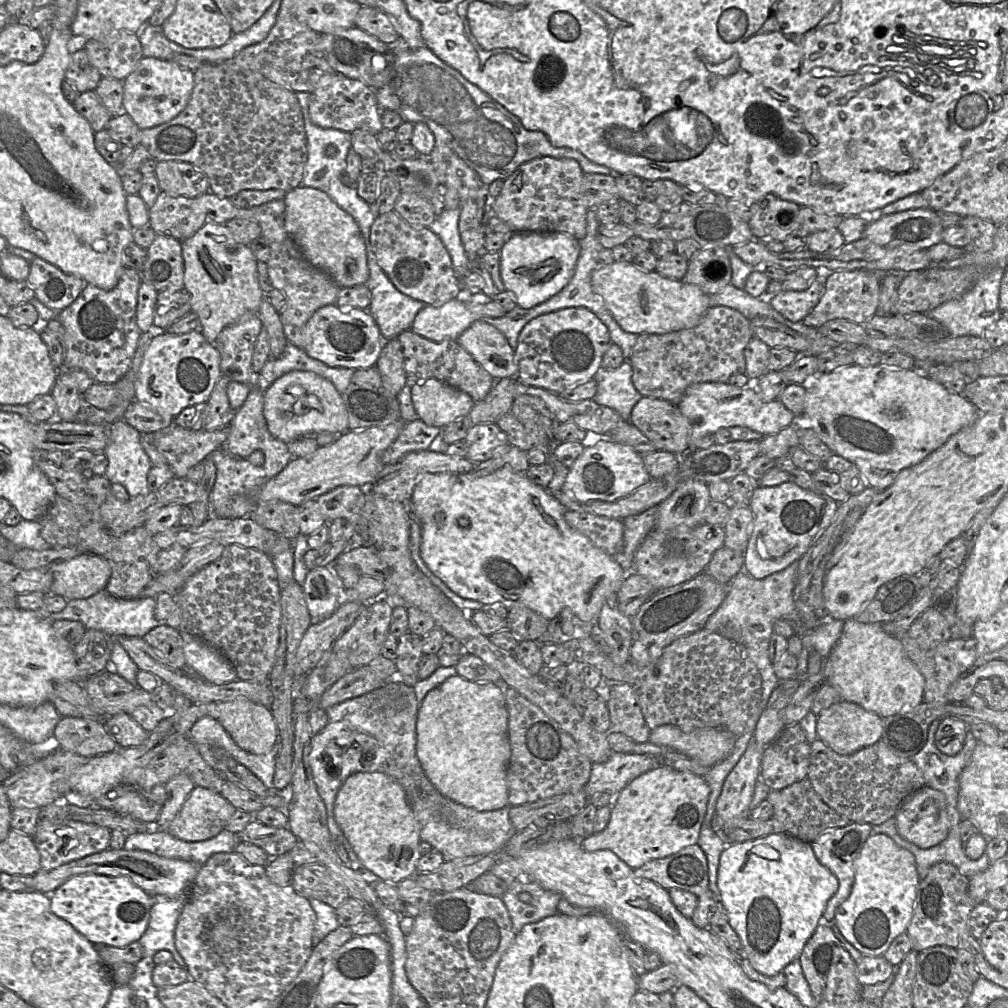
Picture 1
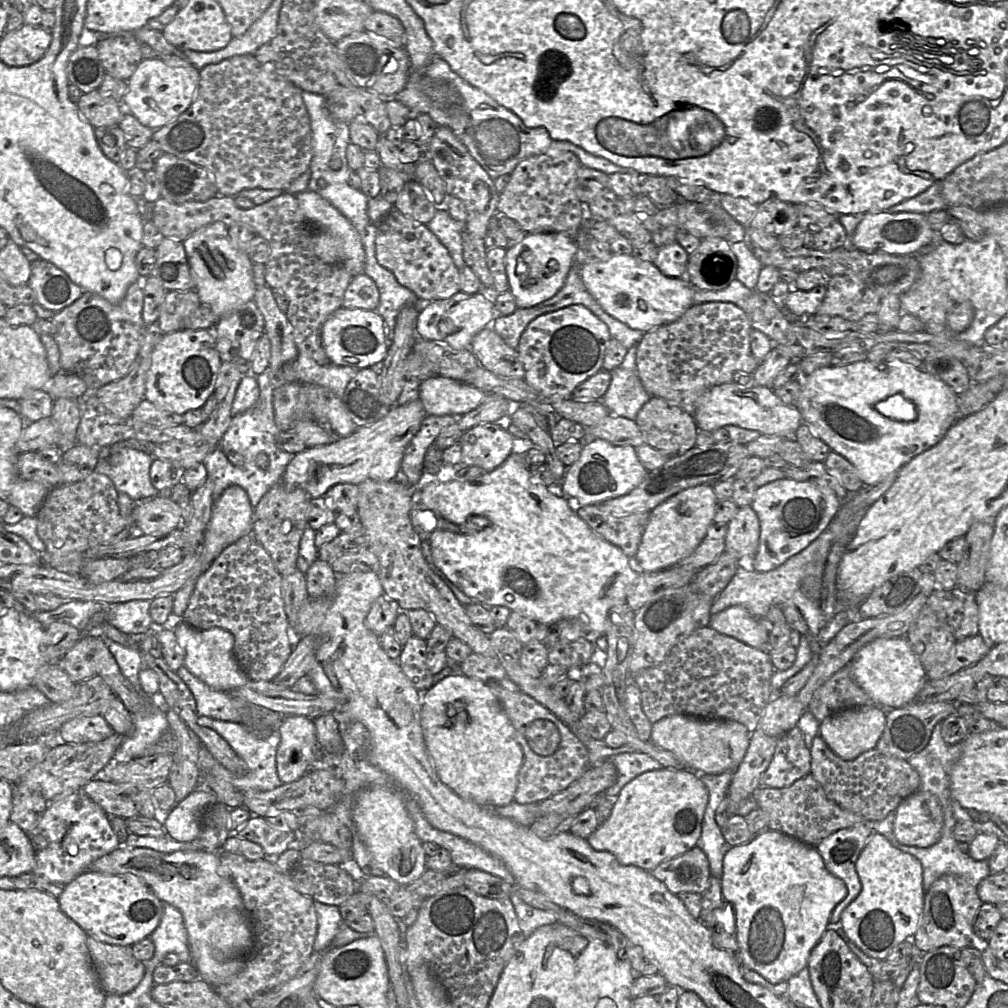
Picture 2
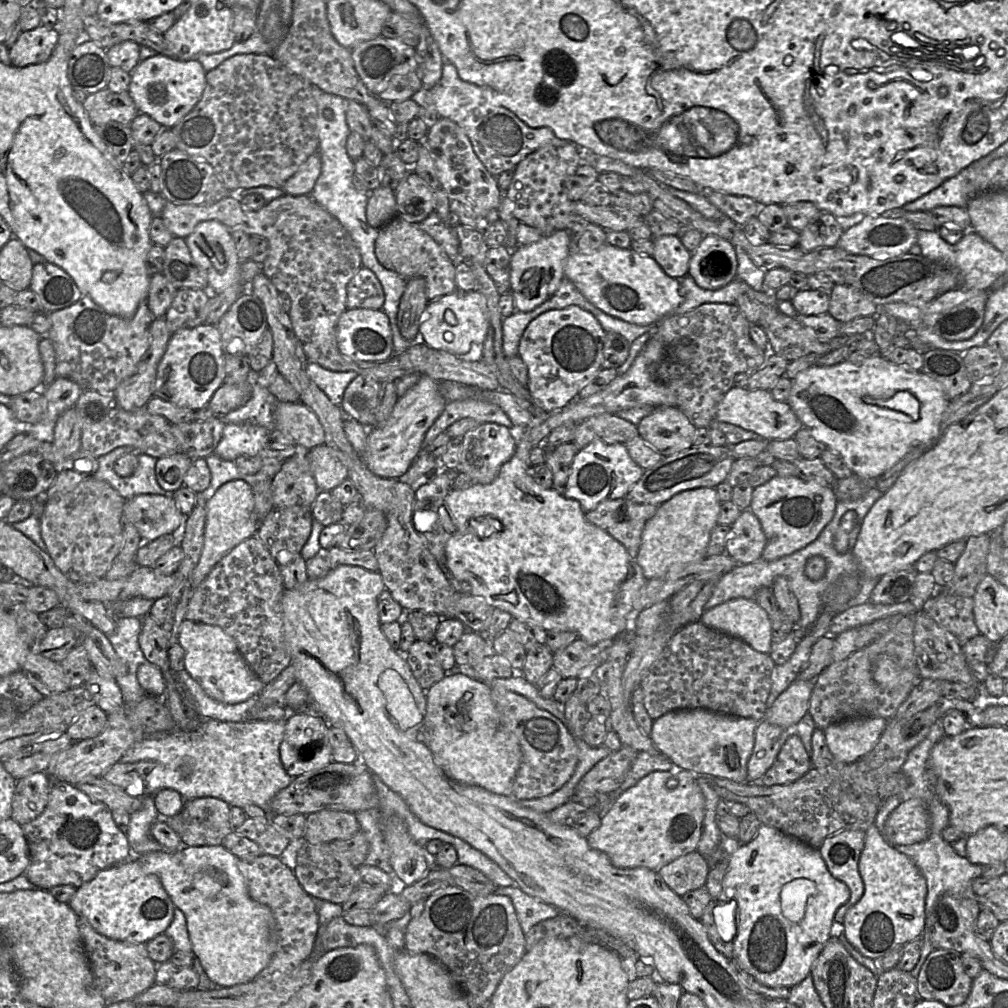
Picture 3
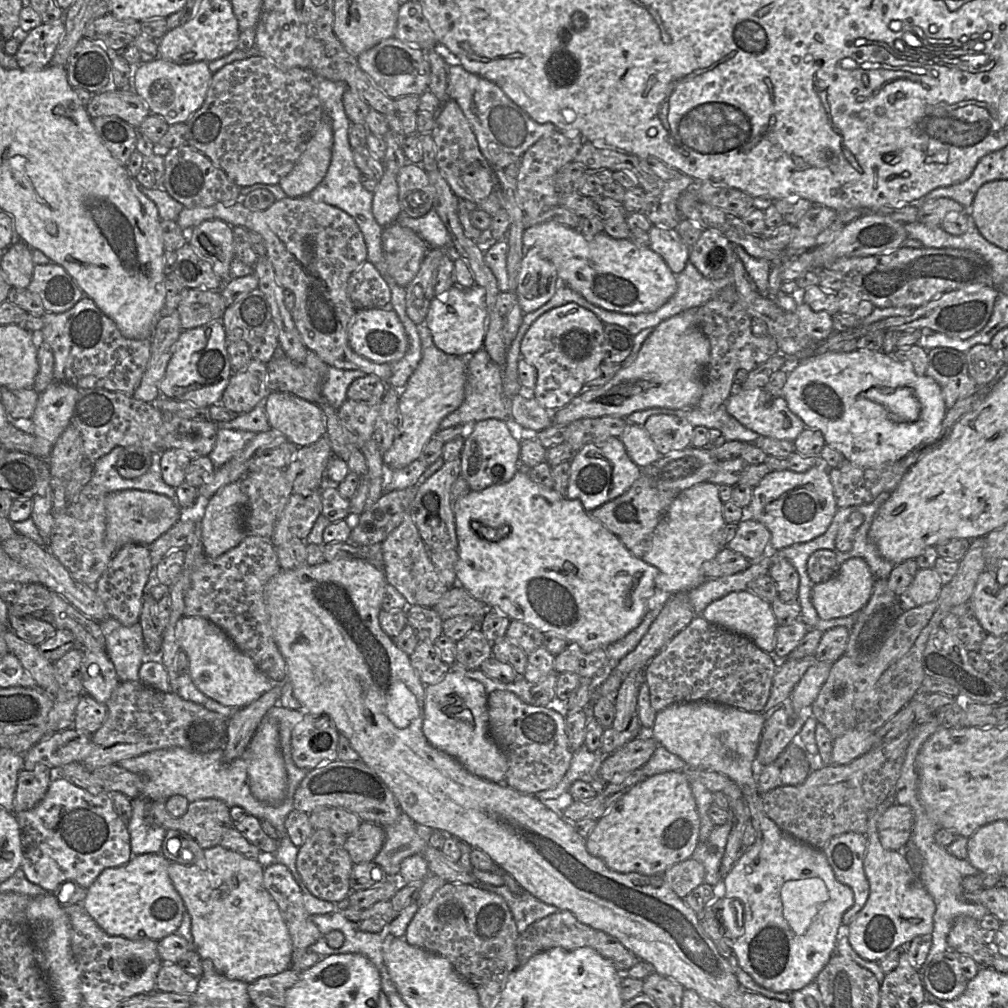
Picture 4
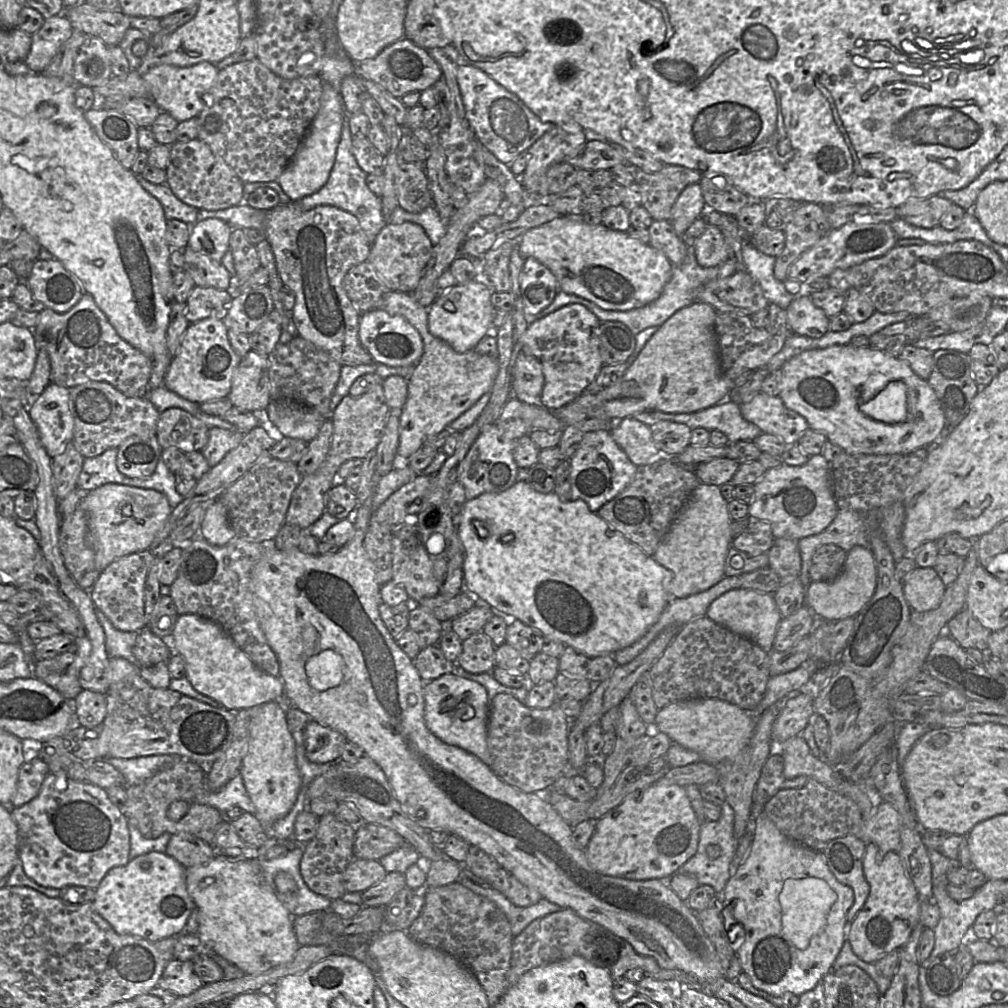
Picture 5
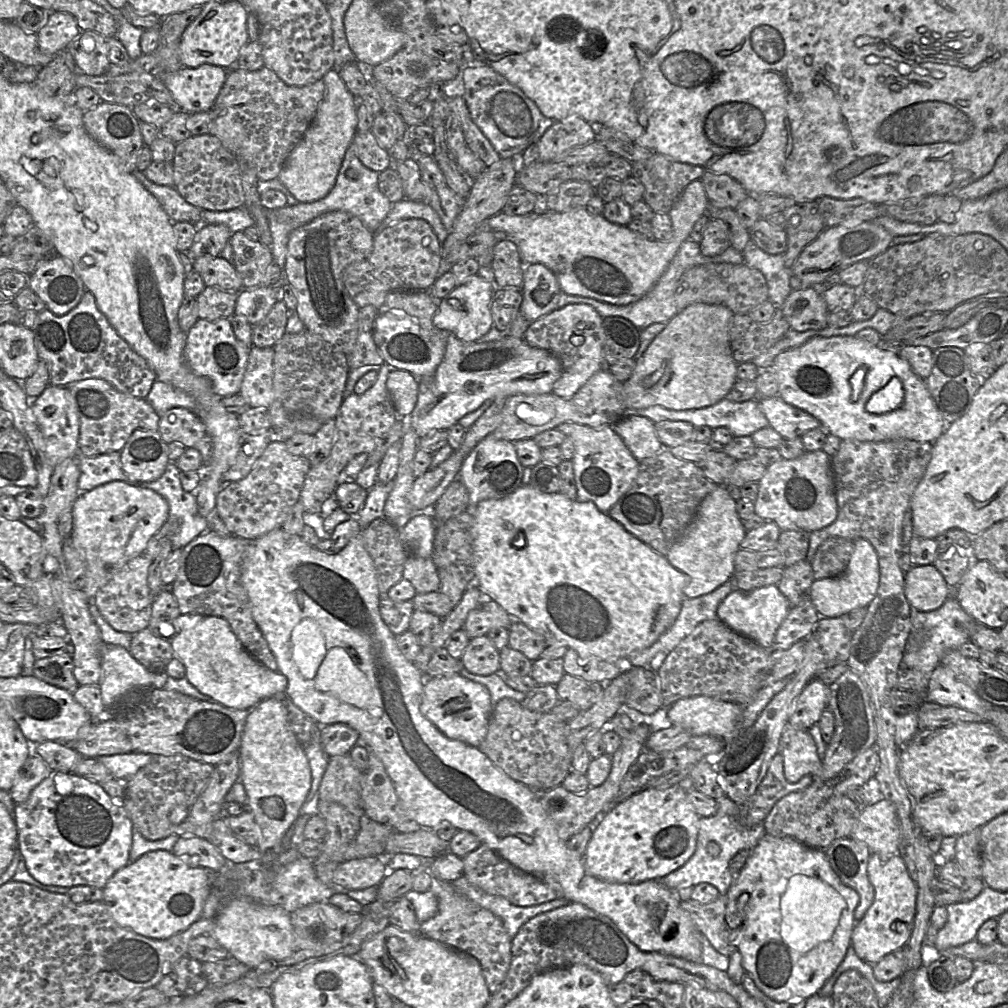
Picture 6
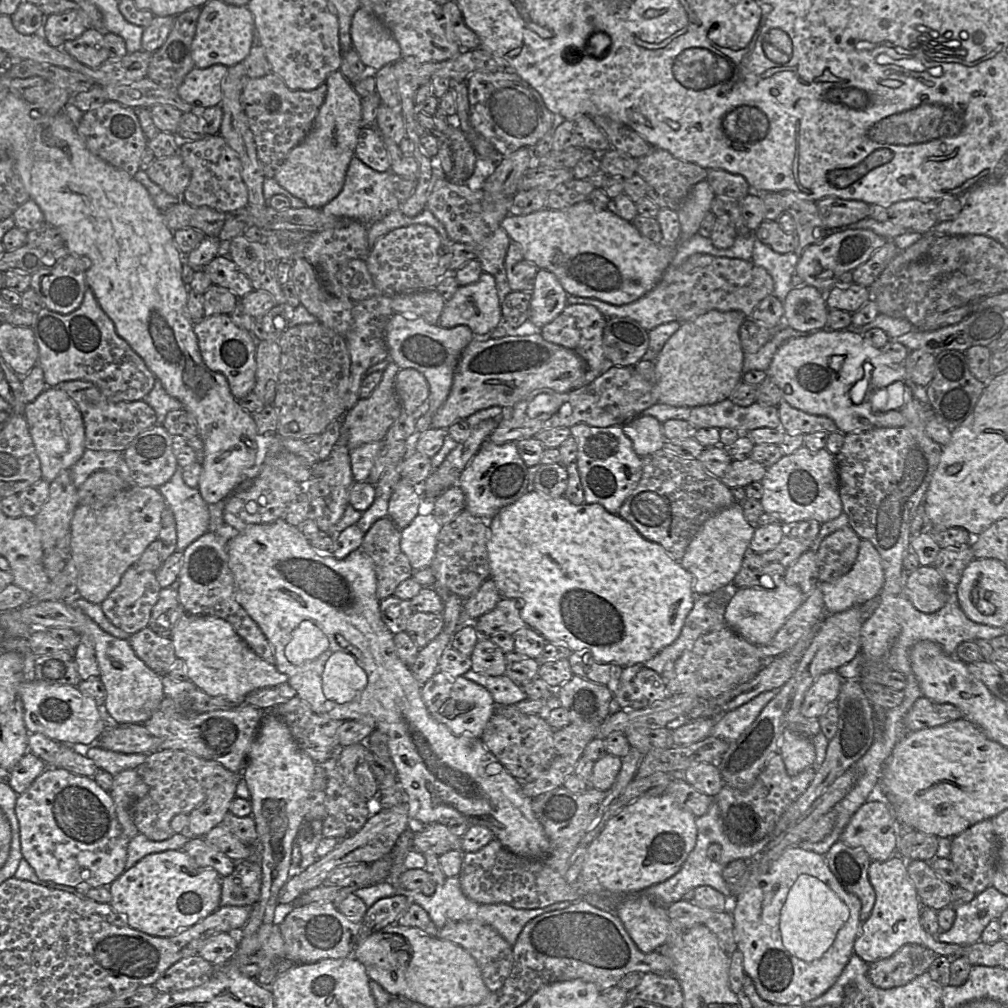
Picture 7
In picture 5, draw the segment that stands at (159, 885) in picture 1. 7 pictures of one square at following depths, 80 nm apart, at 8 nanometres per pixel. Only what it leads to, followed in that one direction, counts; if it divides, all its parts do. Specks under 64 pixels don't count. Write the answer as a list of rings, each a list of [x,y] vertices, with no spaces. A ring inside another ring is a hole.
[[[221,853],[208,863],[185,870],[186,887],[197,910],[196,935],[213,953],[235,965],[247,975],[265,973],[290,962],[300,945],[293,928],[293,916],[277,898],[274,890],[264,881],[258,859],[232,860]]]

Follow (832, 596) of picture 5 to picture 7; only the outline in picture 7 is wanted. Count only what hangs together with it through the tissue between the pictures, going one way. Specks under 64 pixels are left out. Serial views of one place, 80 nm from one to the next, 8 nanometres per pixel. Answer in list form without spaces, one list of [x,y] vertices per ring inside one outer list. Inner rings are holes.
[[[861,539],[851,570],[835,581],[819,583],[825,613],[836,614],[861,606],[880,593],[883,583],[880,555],[868,540]]]

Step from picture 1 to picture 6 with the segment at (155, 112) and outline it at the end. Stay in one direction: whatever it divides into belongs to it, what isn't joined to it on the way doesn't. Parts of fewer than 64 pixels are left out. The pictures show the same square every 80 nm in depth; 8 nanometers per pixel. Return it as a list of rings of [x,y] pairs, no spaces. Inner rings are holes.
[[[213,64],[159,75],[171,92],[176,107],[188,114],[206,112],[213,106],[227,76],[227,69]]]

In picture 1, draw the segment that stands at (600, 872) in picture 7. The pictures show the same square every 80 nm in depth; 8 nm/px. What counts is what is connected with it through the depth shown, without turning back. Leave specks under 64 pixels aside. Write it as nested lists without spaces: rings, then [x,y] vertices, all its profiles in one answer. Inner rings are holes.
[[[669,766],[656,767],[625,786],[611,809],[606,827],[601,832],[579,840],[580,846],[588,852],[611,850],[632,869],[637,869],[651,860],[665,858],[697,843],[709,795],[710,787],[704,778]]]

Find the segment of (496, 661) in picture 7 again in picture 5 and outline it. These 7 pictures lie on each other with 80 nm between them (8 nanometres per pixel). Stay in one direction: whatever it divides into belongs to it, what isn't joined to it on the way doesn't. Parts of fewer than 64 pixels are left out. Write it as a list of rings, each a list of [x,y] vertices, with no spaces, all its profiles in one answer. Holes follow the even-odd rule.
[[[483,632],[472,634],[462,641],[462,651],[456,663],[472,674],[489,673],[495,667],[495,649]]]

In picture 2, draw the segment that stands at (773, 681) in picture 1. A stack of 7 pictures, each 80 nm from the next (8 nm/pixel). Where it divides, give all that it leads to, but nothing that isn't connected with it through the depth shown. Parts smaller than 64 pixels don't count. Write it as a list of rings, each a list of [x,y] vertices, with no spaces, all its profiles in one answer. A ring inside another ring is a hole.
[[[840,500],[839,510],[826,529],[804,550],[787,559],[776,569],[768,572],[747,571],[738,565],[736,573],[728,585],[715,597],[710,615],[721,612],[730,606],[742,606],[753,617],[763,620],[772,605],[794,604],[805,620],[809,632],[812,632],[813,636],[817,636],[820,628],[825,624],[820,610],[820,602],[812,602],[802,593],[801,581],[805,576],[823,578],[826,560],[833,542],[837,538],[848,538],[849,544],[853,539],[867,509],[853,512],[852,508],[845,507],[846,503]]]

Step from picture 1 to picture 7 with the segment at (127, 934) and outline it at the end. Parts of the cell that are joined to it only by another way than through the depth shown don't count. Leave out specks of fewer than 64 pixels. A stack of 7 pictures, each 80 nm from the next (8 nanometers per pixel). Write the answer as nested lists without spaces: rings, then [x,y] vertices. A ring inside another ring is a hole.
[[[166,850],[144,856],[131,868],[124,870],[110,885],[110,906],[124,917],[127,924],[146,934],[172,937],[193,926],[220,907],[222,876],[211,867],[200,867],[181,850]]]

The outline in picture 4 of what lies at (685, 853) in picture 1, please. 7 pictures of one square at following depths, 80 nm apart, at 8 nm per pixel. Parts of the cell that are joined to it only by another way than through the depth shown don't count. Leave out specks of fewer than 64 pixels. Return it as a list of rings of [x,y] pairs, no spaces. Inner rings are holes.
[[[689,858],[669,867],[663,873],[663,877],[677,896],[684,899],[692,890],[704,883],[705,868],[697,860]]]

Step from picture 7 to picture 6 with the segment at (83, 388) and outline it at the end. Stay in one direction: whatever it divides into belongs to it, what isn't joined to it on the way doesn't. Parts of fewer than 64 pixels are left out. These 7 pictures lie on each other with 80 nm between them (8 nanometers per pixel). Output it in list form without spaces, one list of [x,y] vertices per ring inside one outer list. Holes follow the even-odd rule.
[[[88,378],[68,386],[79,416],[78,454],[96,456],[111,451],[120,452],[136,430],[157,430],[160,417],[145,398],[119,392],[104,379]]]

